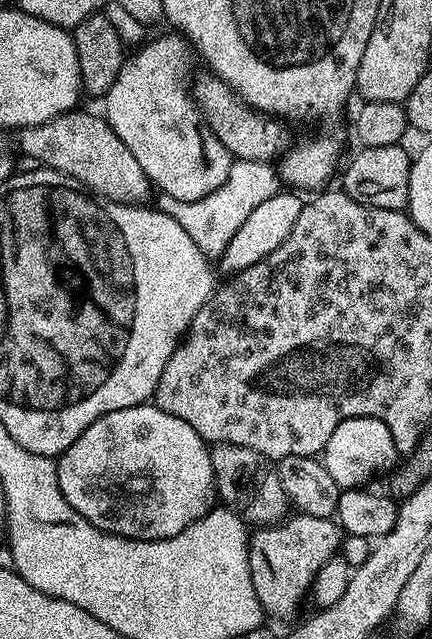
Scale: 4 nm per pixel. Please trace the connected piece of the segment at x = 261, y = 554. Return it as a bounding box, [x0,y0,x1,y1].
[248,513,342,618]

